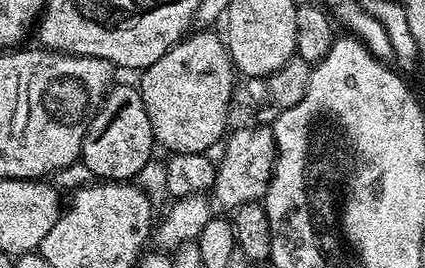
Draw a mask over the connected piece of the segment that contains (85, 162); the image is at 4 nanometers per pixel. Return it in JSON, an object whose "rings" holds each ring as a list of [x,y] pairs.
{"rings":[[[133,84],[117,85],[106,90],[102,104],[95,109],[82,140],[80,165],[99,182],[133,182],[141,168],[155,156],[154,132],[152,123],[148,123],[148,111],[144,111],[142,94]]]}

